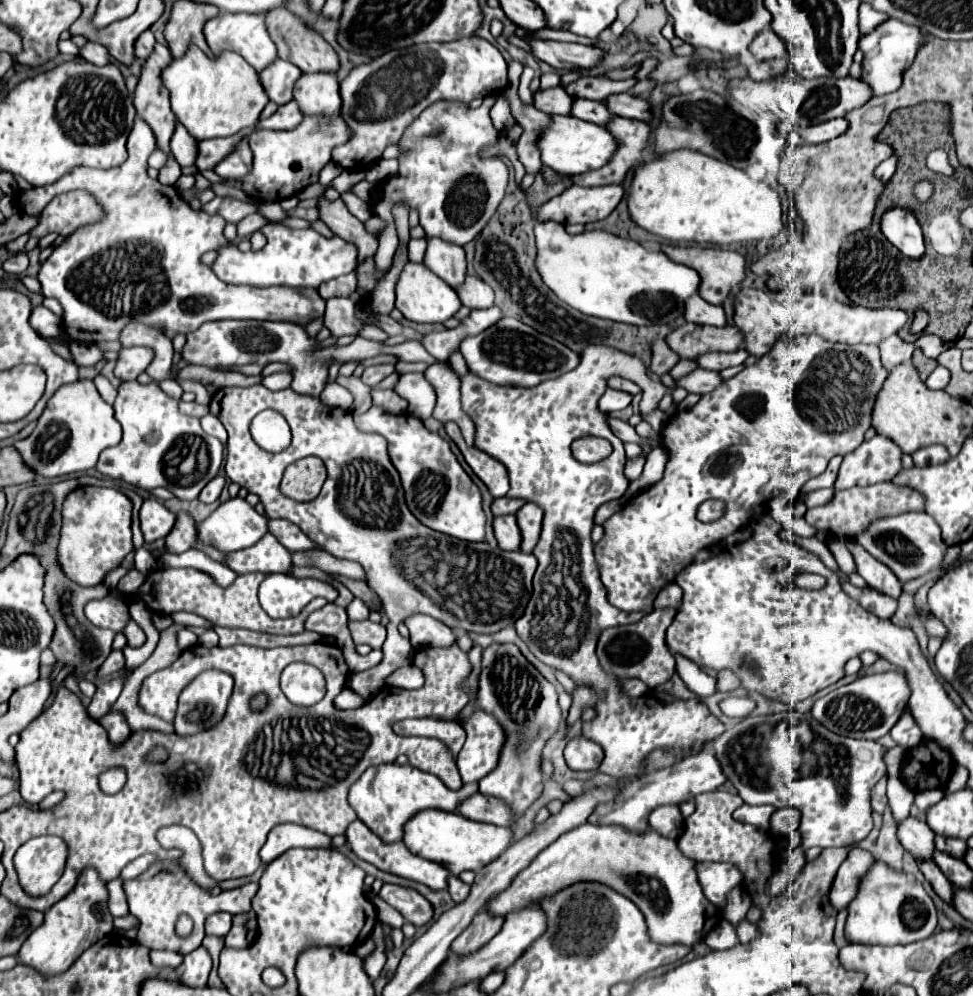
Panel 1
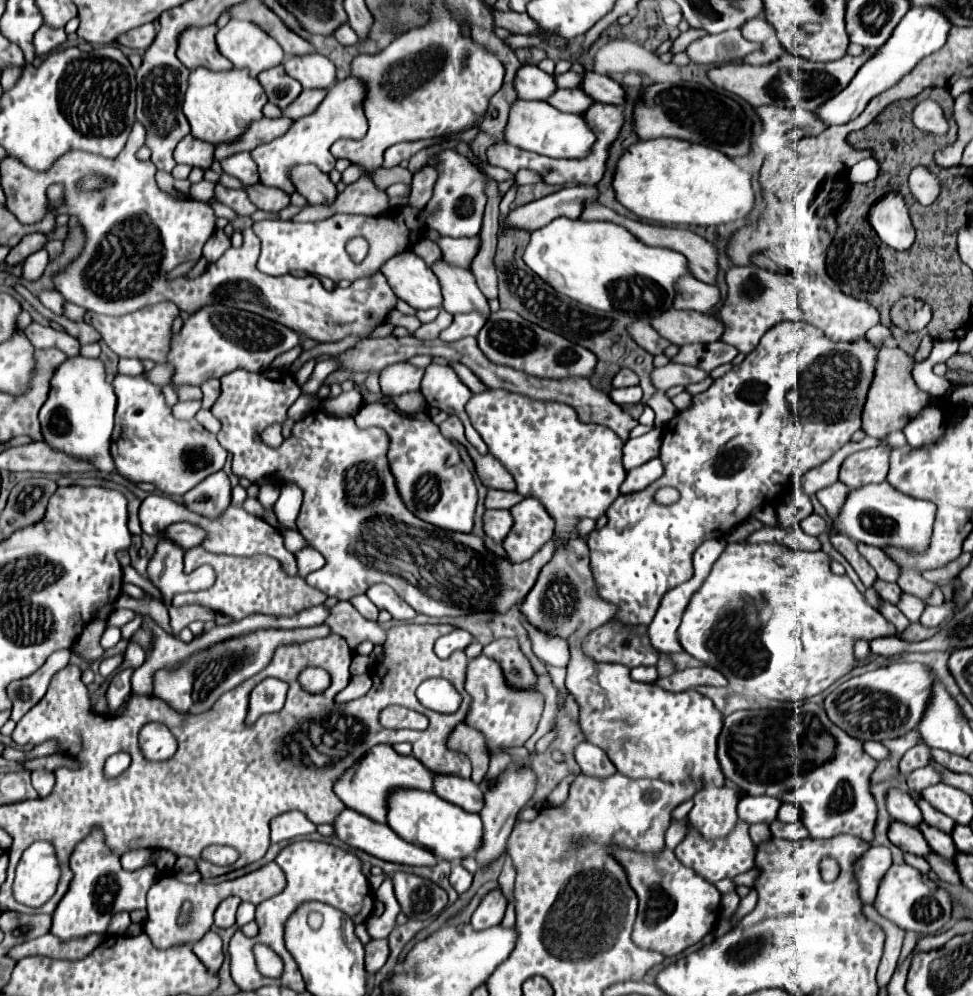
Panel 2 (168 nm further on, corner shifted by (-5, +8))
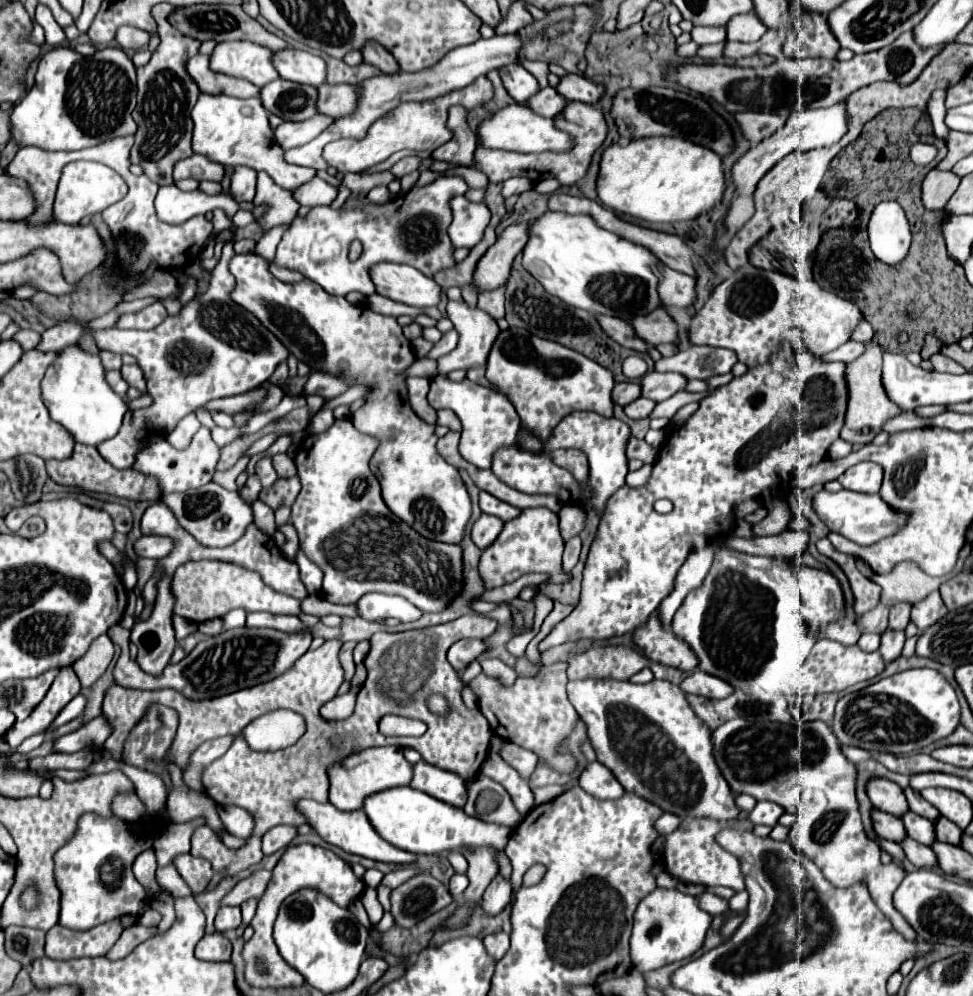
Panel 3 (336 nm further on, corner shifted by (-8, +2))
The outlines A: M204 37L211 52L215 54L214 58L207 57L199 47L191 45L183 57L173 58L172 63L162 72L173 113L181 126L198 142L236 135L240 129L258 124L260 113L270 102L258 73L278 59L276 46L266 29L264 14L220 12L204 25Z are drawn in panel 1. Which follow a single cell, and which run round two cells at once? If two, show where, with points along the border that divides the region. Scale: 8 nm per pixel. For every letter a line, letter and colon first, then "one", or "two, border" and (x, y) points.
A: two, border (215, 55), (227, 50), (237, 52), (257, 73)

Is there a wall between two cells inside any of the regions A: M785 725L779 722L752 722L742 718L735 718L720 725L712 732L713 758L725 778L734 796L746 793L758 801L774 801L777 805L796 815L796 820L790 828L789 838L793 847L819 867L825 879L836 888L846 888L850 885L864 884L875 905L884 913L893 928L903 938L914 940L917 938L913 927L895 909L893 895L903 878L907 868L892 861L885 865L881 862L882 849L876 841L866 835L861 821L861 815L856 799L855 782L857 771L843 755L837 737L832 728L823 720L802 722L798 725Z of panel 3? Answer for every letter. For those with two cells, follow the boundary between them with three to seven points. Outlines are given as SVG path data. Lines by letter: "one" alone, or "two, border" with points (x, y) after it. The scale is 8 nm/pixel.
A: one

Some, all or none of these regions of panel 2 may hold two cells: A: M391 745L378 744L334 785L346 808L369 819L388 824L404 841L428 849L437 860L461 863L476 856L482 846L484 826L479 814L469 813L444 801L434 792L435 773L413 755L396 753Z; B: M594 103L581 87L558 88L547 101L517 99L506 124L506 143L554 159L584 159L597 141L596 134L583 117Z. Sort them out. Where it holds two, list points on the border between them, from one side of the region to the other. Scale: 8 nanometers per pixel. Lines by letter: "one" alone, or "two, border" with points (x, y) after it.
A: two, border (432, 792), (417, 788), (398, 788), (394, 790), (387, 799), (387, 823)
B: two, border (546, 101), (560, 110), (582, 115)

